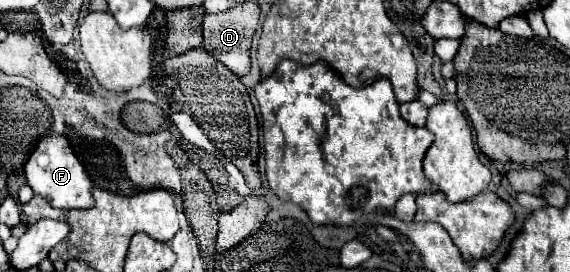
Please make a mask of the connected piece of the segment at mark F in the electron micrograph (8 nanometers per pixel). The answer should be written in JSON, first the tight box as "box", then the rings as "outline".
{"box":[24,132,94,210],"outline":[[[52,132],[38,142],[36,150],[24,164],[24,174],[26,174],[26,180],[28,180],[30,188],[34,190],[34,194],[48,200],[48,204],[52,208],[74,210],[74,208],[92,208],[94,206],[92,182],[90,182],[84,166],[74,156],[68,140],[62,134]]]}

